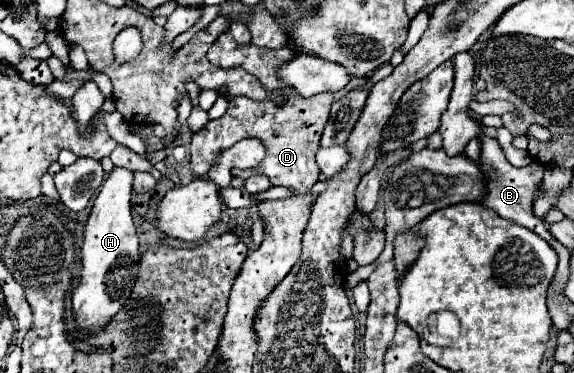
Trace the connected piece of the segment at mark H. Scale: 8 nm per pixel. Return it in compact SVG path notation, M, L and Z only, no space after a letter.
M113 169L103 181L85 225L85 235L81 245L83 269L81 269L79 285L75 287L71 297L77 327L83 331L97 331L103 325L107 325L131 295L131 289L137 279L135 275L119 275L123 267L129 269L139 263L139 239L135 233L131 207L129 207L131 185L133 185L131 171Z

